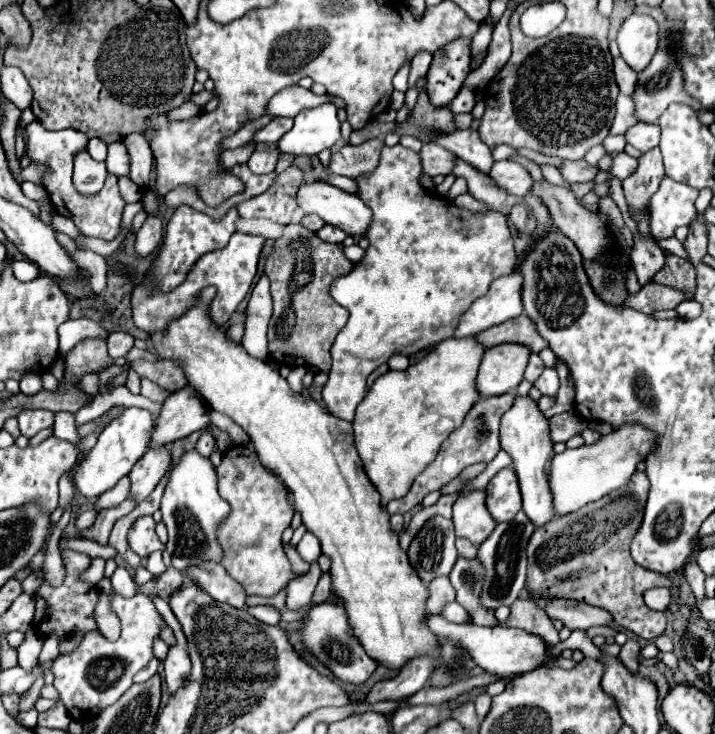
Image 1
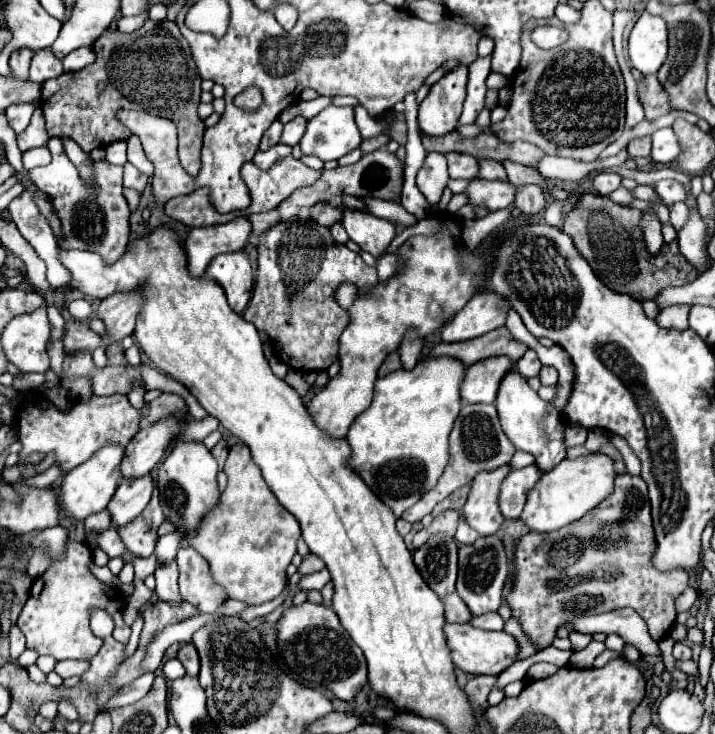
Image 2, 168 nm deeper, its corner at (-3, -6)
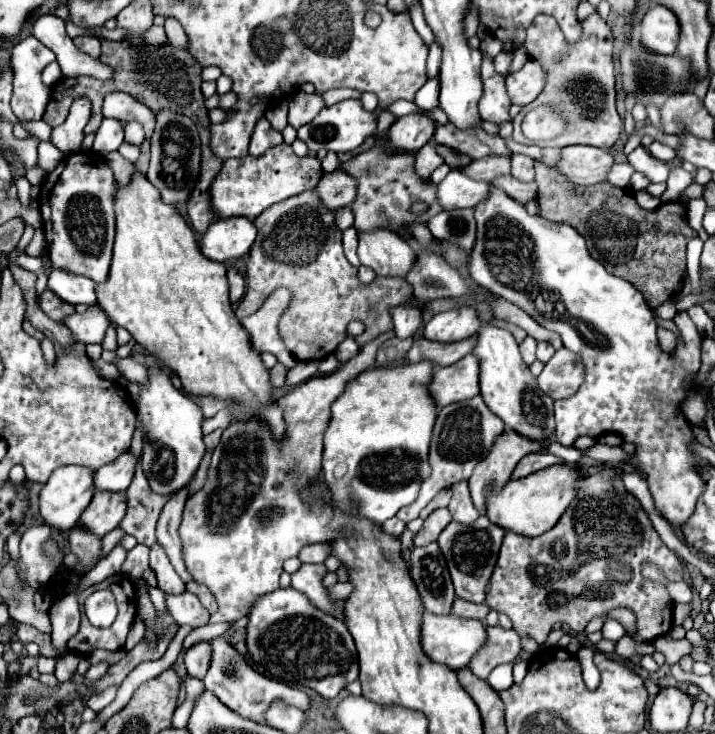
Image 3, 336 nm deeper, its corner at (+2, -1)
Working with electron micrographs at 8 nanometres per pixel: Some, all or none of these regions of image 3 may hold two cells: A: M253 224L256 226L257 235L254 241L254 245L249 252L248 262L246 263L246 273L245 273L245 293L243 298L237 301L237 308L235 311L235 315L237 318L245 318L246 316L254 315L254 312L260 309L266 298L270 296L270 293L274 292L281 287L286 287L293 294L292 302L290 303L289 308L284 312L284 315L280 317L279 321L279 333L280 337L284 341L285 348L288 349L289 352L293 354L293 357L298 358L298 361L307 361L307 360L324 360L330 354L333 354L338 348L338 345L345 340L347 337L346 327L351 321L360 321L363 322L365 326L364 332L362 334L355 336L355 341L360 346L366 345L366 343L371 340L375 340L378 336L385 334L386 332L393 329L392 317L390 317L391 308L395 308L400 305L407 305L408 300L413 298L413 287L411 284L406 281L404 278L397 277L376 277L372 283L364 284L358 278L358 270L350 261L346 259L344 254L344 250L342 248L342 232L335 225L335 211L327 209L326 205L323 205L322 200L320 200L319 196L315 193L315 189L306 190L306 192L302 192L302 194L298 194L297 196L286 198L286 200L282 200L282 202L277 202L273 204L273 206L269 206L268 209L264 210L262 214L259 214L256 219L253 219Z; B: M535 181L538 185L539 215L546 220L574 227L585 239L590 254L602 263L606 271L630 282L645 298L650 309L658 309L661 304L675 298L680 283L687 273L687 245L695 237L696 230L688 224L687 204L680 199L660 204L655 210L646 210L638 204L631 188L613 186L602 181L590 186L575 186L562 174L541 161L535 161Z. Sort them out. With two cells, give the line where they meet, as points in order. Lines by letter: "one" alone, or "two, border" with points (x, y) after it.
A: one
B: one

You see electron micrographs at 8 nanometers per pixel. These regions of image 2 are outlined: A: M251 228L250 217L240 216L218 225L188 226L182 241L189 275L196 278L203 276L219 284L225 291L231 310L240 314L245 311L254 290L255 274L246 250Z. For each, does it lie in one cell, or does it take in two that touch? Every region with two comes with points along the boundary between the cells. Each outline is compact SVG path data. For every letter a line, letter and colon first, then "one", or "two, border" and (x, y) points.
A: two, border (245, 250), (239, 249), (217, 254), (208, 263), (203, 275)

